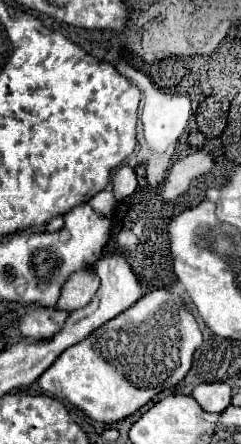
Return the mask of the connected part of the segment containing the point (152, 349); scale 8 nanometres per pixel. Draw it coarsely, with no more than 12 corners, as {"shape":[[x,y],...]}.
{"shape":[[160,288],[64,350],[44,394],[114,424],[192,366],[202,332]]}

